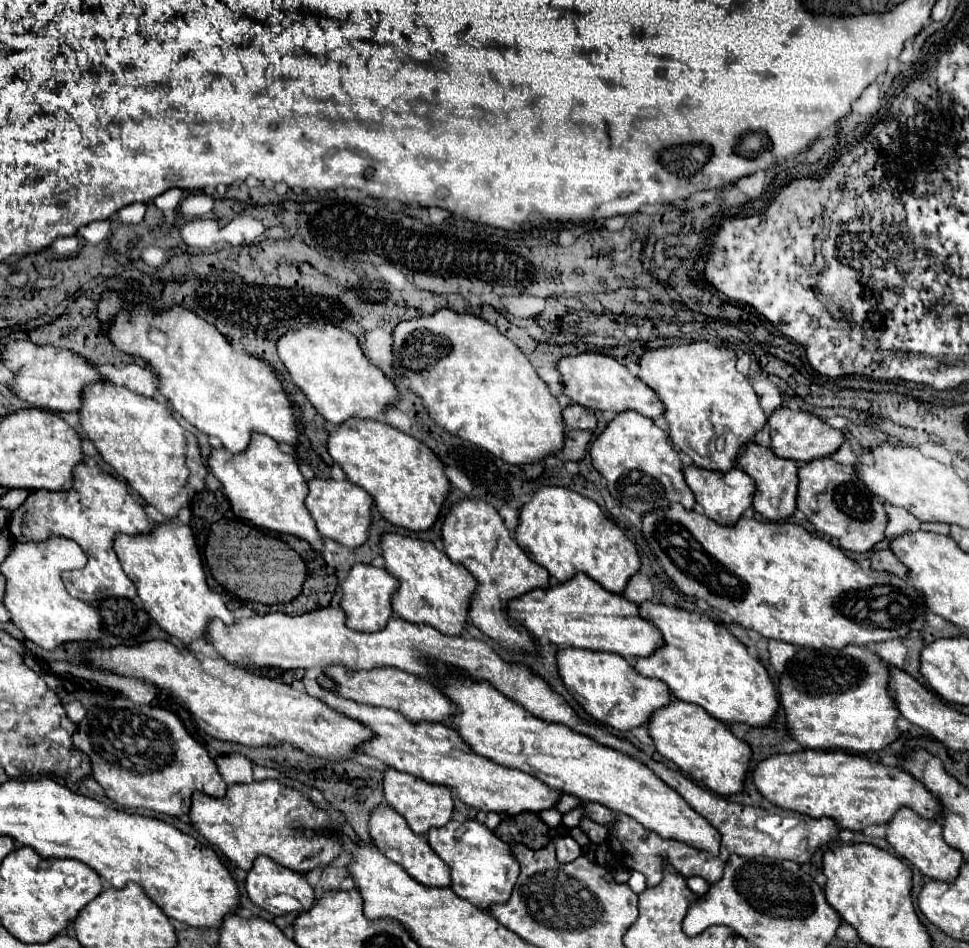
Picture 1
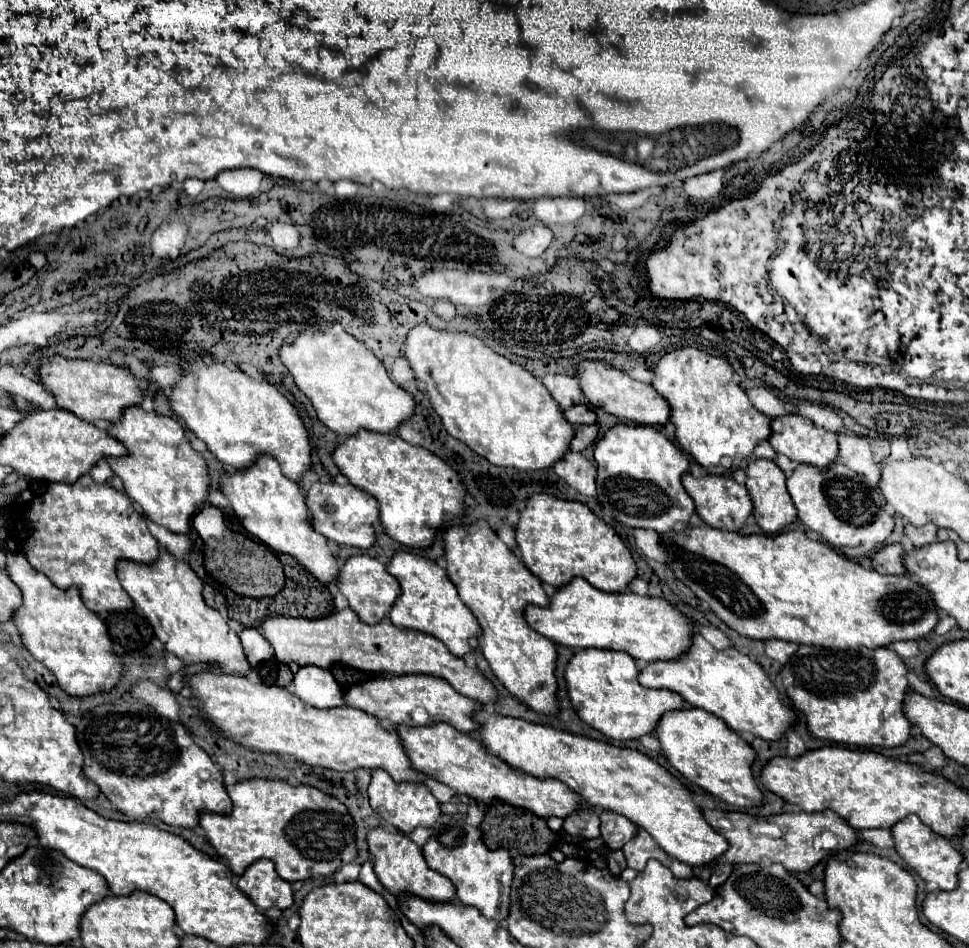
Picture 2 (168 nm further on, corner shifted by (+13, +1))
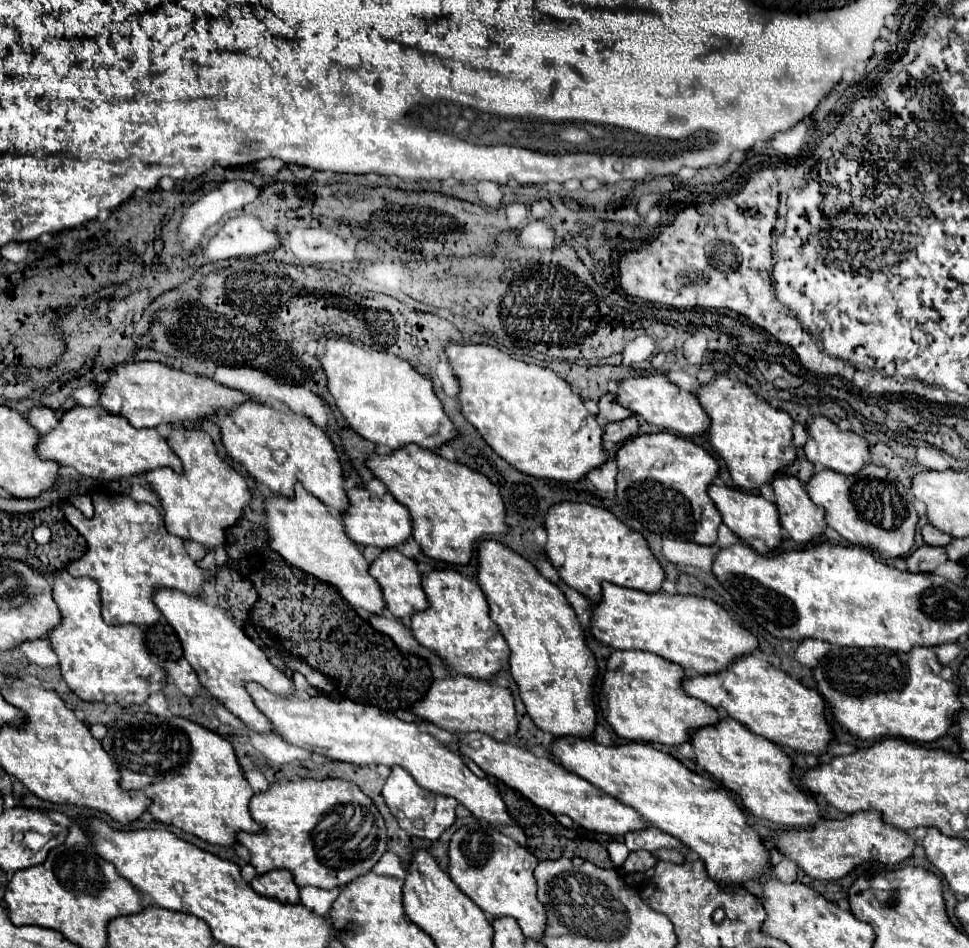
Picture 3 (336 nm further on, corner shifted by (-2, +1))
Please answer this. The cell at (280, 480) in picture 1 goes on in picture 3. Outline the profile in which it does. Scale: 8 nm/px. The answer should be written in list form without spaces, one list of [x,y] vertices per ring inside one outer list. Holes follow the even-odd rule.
[[[297,482],[293,498],[281,498],[279,494],[273,494],[265,500],[265,516],[269,546],[287,562],[319,578],[321,582],[337,586],[343,598],[355,606],[355,610],[369,614],[383,612],[385,602],[381,598],[377,580],[369,574],[369,562],[363,558],[357,544],[345,536],[341,520],[319,498],[305,492],[305,488]]]

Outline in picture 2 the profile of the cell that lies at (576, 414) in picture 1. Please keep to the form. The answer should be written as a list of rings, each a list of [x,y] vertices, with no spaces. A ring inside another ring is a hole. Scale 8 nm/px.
[[[586,404],[572,406],[564,414],[566,414],[570,424],[594,424],[596,422],[596,412],[590,406],[586,406]]]

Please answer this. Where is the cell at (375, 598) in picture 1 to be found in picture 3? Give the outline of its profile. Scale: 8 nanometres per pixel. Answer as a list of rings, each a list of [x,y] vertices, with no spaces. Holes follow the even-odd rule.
[[[383,550],[381,556],[371,562],[369,572],[379,582],[385,606],[395,618],[411,616],[429,604],[415,560],[403,556],[399,550]]]

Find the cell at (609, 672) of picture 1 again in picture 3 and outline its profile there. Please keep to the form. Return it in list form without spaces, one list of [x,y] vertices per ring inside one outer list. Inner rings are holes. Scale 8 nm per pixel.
[[[615,650],[609,660],[601,682],[599,708],[605,720],[613,726],[615,734],[631,742],[677,746],[687,742],[689,730],[703,728],[719,722],[713,706],[687,696],[681,690],[685,670],[673,662],[641,650]]]

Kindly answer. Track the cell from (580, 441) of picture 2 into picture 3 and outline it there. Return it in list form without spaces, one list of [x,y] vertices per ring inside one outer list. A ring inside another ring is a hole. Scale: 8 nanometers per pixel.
[[[633,416],[631,418],[625,418],[621,422],[611,422],[603,430],[603,442],[609,442],[609,444],[625,442],[631,436],[637,434],[637,428],[639,428],[639,424],[637,424],[637,420]]]

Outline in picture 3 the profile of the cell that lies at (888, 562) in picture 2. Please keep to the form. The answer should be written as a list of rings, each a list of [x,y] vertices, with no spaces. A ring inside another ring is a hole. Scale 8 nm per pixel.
[[[921,546],[915,552],[911,552],[907,558],[907,570],[909,572],[933,572],[937,566],[947,562],[945,548],[933,548],[933,546]]]

